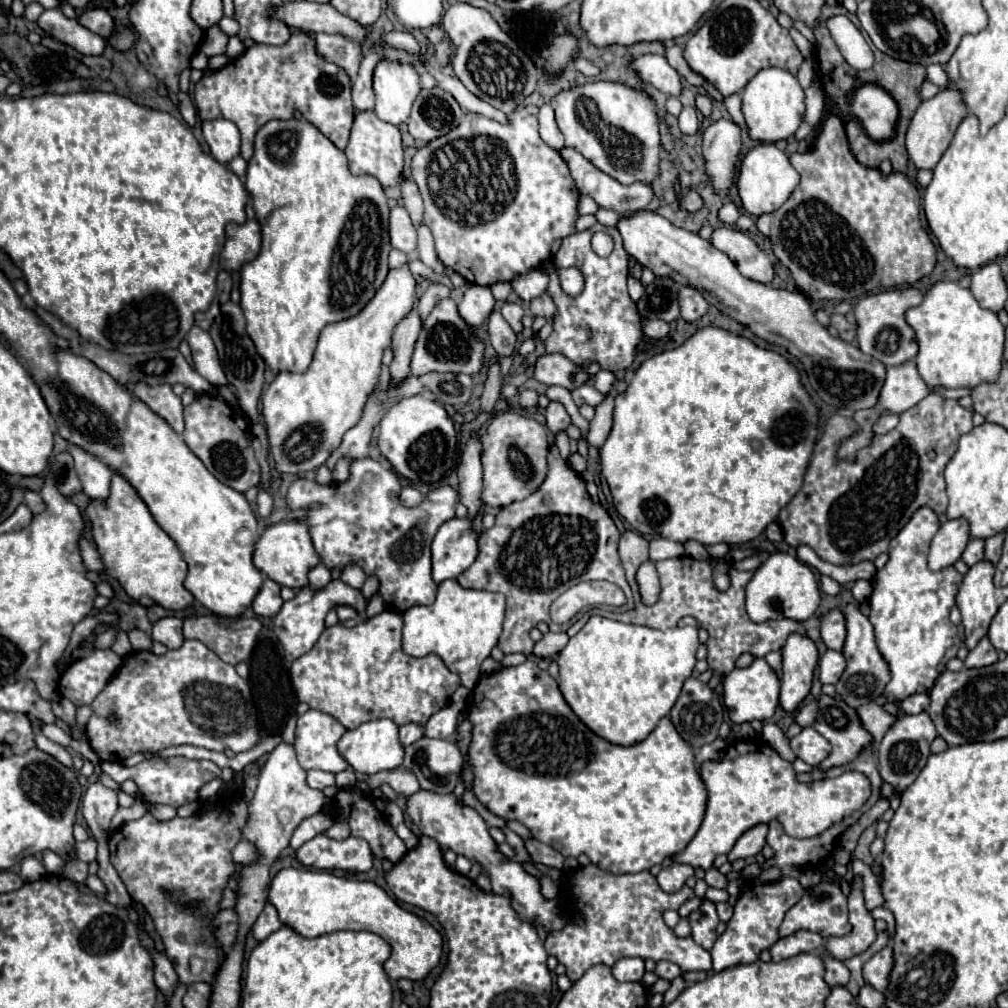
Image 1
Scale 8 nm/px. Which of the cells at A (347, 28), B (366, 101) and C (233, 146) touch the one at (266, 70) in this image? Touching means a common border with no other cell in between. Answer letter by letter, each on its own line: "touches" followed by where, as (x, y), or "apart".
A: touches (303, 31)
B: touches (351, 97)
C: touches (233, 123)

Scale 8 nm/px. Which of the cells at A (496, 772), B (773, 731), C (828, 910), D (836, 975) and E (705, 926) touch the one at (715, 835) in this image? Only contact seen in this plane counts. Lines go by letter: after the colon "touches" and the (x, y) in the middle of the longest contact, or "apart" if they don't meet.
A: touches (703, 814)
B: touches (777, 752)
C: apart
D: apart
E: apart

